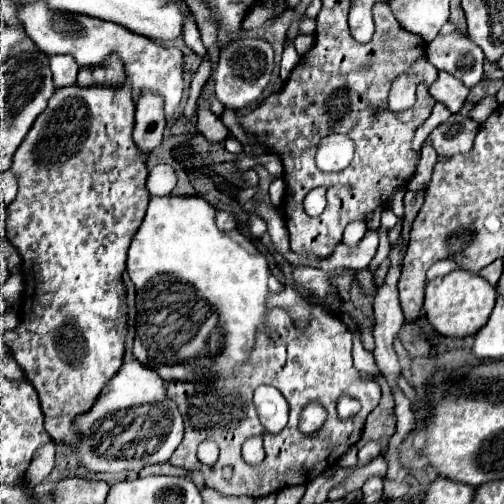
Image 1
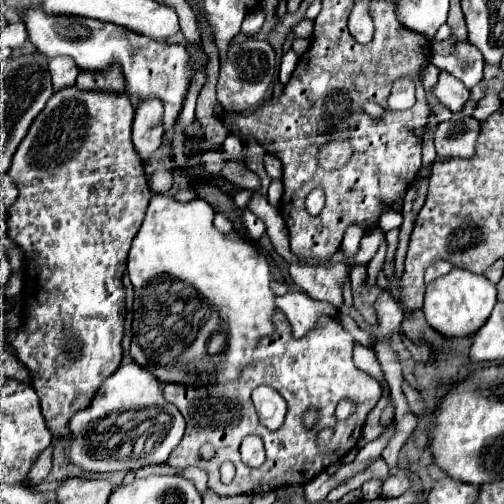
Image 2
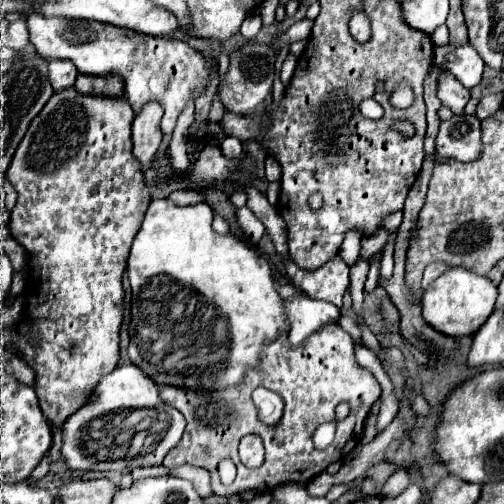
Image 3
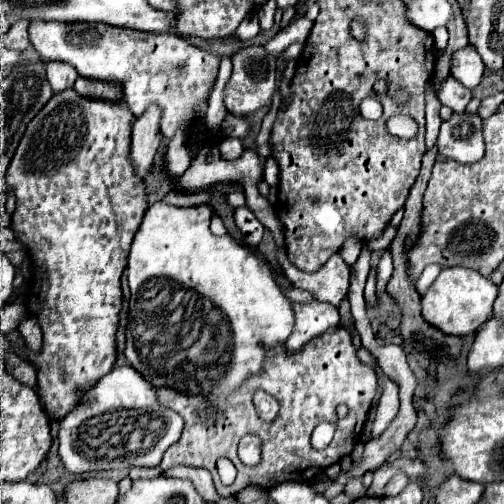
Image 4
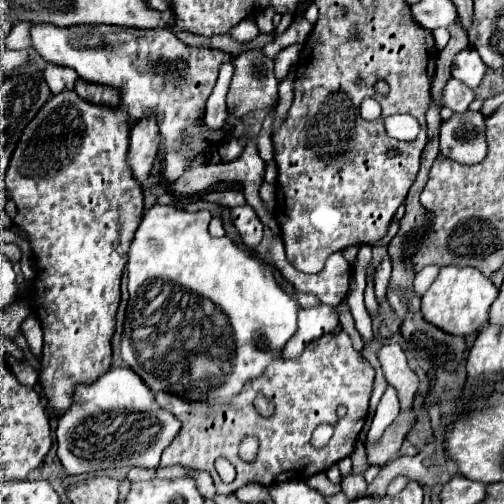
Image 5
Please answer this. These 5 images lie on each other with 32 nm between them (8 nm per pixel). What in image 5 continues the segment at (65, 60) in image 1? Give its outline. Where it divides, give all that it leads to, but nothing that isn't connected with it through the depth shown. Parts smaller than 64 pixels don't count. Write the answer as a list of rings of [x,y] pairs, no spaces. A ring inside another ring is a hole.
[[[48,64],[46,70],[44,70],[44,80],[46,80],[52,94],[62,94],[62,92],[72,92],[74,90],[74,84],[76,84],[78,76],[72,68]]]

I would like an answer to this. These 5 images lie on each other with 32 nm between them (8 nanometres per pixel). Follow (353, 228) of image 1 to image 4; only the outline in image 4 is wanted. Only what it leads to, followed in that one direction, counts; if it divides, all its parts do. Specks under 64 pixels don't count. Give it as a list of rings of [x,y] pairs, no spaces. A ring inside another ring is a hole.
[[[348,240],[348,244],[344,246],[344,250],[340,250],[340,254],[348,262],[348,266],[352,266],[356,262],[360,250],[362,250],[362,244],[358,240]]]

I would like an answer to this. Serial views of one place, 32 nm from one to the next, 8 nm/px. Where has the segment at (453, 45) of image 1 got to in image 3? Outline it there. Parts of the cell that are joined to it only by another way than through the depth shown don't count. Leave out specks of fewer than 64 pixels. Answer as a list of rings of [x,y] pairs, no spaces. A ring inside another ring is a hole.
[[[436,46],[434,52],[434,64],[446,64],[448,72],[454,74],[466,88],[474,88],[482,80],[482,70],[484,62],[480,54],[470,46],[460,46],[460,48],[450,48],[450,46]]]

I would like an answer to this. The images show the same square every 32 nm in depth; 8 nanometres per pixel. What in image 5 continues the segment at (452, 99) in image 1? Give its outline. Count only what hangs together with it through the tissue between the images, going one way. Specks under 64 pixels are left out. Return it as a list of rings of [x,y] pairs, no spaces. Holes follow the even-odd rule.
[[[452,78],[452,80],[446,84],[444,92],[442,92],[442,102],[444,102],[444,106],[452,108],[454,112],[466,112],[472,100],[474,100],[474,90],[470,90],[468,86],[464,86],[464,84],[462,84],[460,80],[456,80],[456,78]]]

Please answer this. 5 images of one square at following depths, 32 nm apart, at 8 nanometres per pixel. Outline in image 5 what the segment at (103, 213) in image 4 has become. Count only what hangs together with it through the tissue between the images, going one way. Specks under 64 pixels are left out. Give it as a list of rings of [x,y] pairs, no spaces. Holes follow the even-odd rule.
[[[64,92],[58,96],[52,96],[42,108],[40,112],[32,118],[32,122],[28,122],[28,126],[24,128],[16,150],[12,154],[8,172],[4,176],[10,198],[14,200],[16,208],[18,208],[18,216],[16,216],[16,226],[26,234],[26,238],[30,240],[32,252],[36,256],[36,274],[38,280],[34,282],[36,294],[32,298],[32,308],[36,310],[40,324],[44,326],[44,350],[42,350],[42,374],[40,374],[40,384],[44,388],[44,394],[50,402],[50,406],[56,410],[56,414],[64,412],[70,404],[72,404],[72,392],[74,386],[78,384],[92,384],[96,380],[96,376],[102,376],[104,372],[108,372],[110,362],[112,362],[112,334],[114,334],[114,324],[116,324],[116,310],[120,304],[120,278],[122,278],[122,270],[126,266],[126,254],[130,248],[130,242],[134,238],[134,232],[142,220],[142,186],[134,180],[128,164],[126,164],[126,152],[128,152],[128,134],[130,134],[130,124],[128,124],[128,116],[124,112],[124,108],[106,108],[106,106],[96,106],[90,104],[86,100],[80,100],[76,96],[76,92]]]

